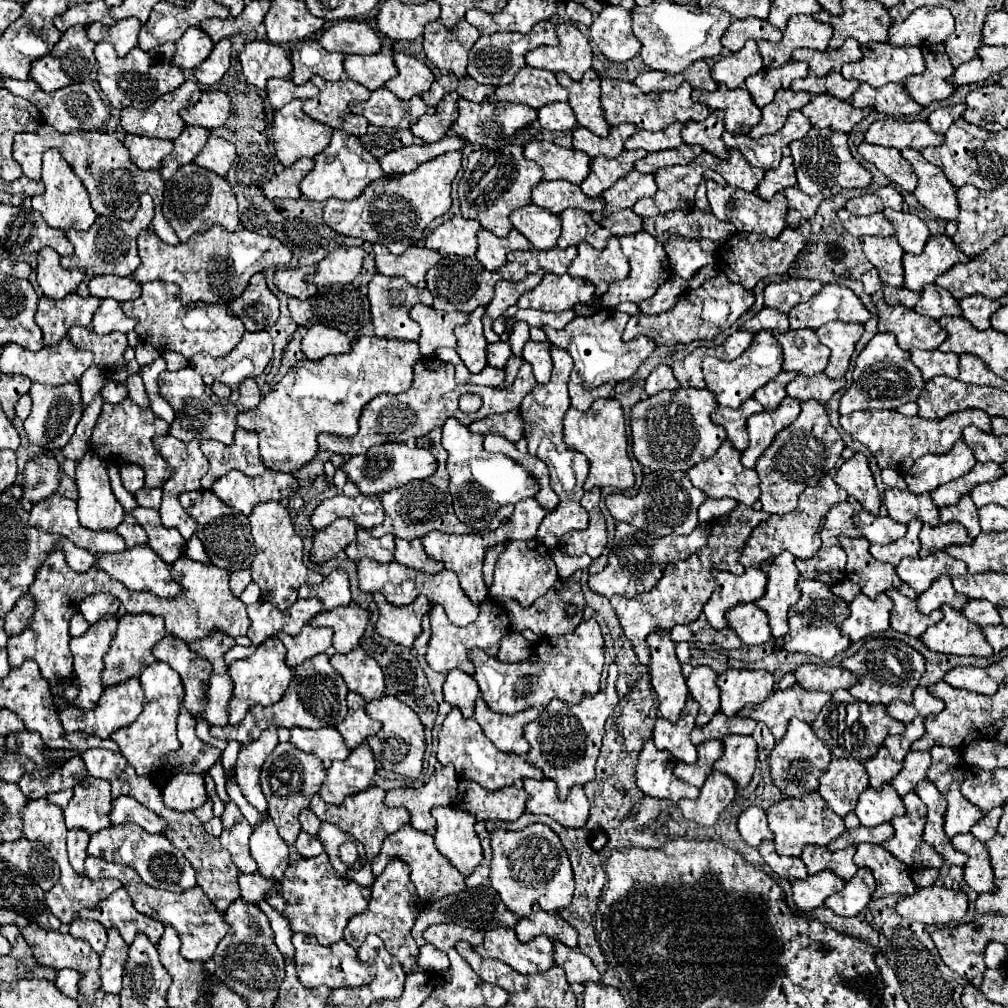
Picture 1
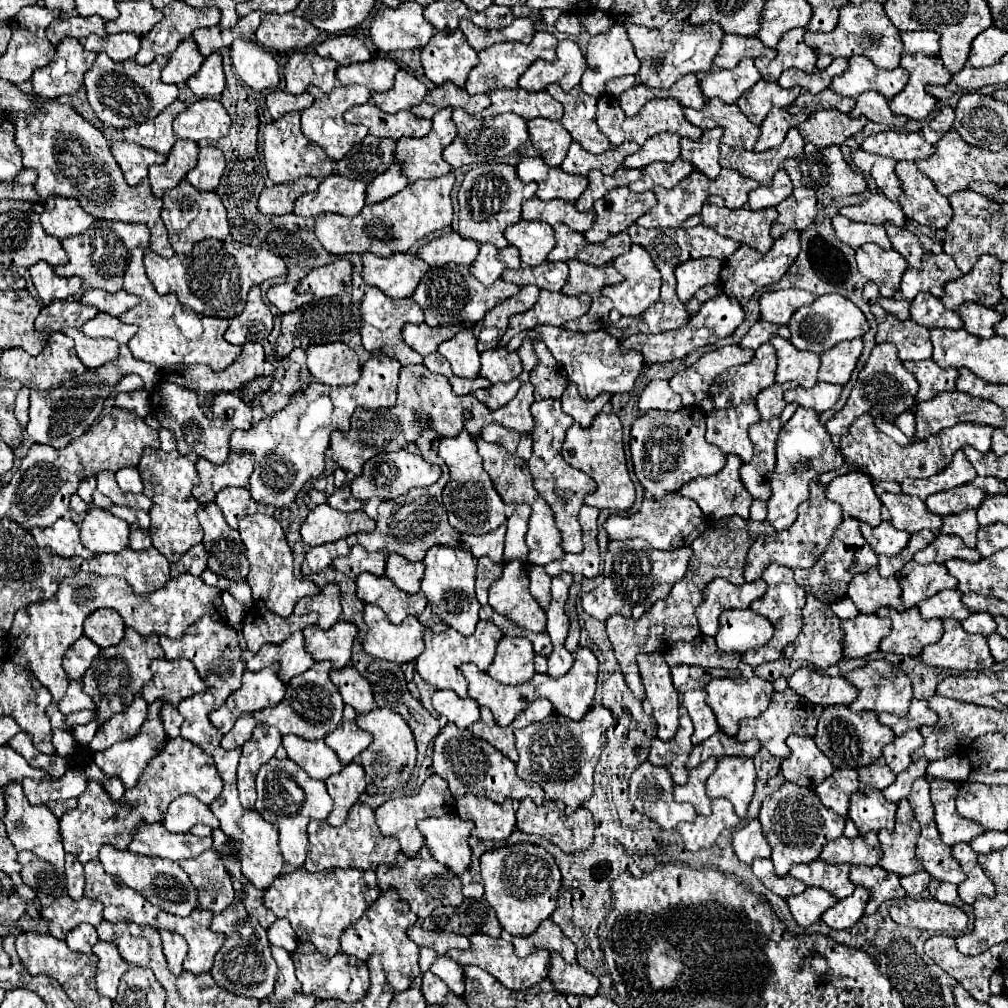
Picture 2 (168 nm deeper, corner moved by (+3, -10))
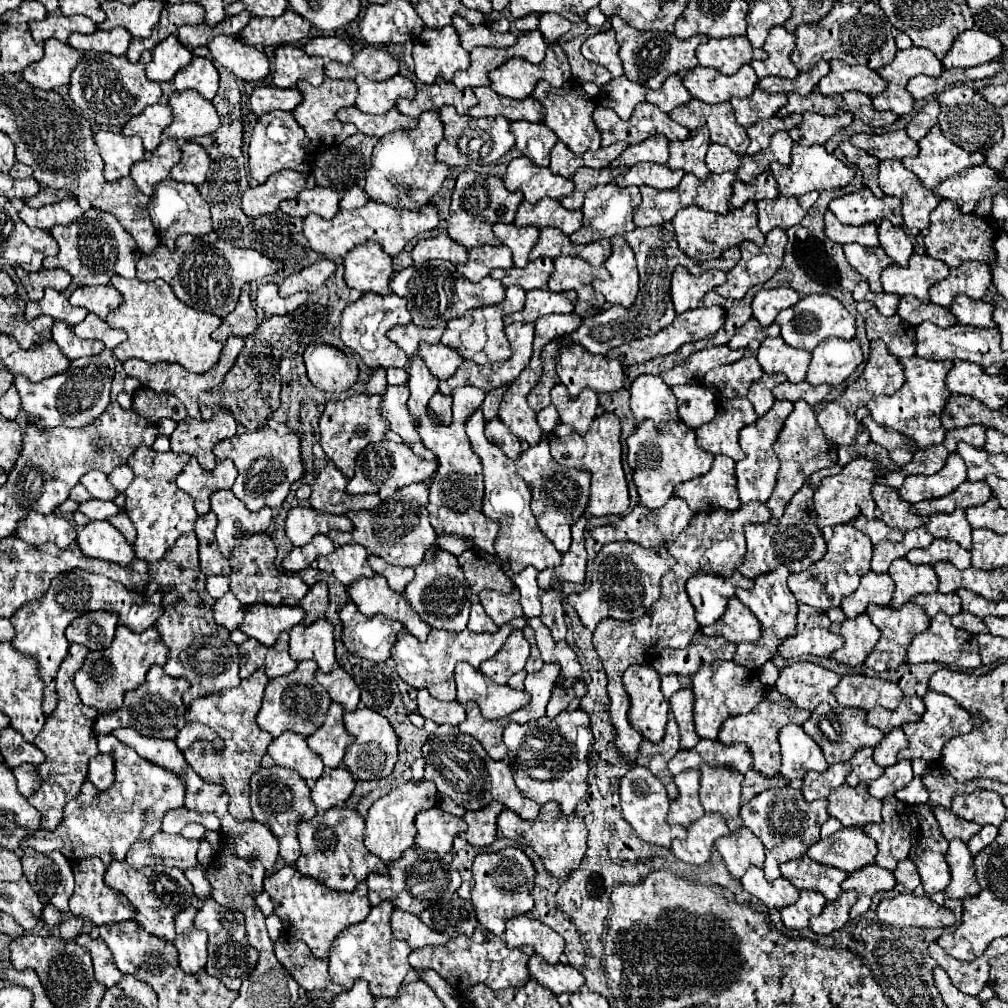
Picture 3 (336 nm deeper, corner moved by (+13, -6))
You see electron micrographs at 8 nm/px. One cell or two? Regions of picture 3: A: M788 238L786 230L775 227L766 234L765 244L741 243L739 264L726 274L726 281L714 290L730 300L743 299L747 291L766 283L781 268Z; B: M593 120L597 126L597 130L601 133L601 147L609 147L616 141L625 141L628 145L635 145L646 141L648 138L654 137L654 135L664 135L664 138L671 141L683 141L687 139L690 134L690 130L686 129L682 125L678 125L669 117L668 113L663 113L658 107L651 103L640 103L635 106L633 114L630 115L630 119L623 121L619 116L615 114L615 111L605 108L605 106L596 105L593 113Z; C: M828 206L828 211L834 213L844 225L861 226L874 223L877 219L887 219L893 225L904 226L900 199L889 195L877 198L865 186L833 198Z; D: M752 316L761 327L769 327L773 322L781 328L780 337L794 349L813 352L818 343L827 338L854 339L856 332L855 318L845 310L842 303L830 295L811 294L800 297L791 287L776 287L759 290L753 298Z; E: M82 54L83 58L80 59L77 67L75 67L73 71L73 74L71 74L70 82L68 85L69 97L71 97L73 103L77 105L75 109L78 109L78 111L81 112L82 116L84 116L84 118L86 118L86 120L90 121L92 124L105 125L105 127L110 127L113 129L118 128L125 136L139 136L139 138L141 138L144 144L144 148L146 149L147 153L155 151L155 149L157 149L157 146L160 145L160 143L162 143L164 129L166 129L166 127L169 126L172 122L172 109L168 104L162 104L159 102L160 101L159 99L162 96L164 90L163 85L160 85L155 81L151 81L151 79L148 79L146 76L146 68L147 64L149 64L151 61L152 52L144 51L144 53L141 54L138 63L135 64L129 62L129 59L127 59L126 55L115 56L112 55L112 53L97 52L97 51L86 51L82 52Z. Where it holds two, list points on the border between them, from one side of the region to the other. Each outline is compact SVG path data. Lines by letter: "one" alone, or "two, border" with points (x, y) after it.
A: one
B: one
C: one
D: two, border (801, 297), (797, 302), (784, 308), (775, 317), (776, 321)
E: two, border (158, 102), (150, 104), (133, 116), (121, 129)

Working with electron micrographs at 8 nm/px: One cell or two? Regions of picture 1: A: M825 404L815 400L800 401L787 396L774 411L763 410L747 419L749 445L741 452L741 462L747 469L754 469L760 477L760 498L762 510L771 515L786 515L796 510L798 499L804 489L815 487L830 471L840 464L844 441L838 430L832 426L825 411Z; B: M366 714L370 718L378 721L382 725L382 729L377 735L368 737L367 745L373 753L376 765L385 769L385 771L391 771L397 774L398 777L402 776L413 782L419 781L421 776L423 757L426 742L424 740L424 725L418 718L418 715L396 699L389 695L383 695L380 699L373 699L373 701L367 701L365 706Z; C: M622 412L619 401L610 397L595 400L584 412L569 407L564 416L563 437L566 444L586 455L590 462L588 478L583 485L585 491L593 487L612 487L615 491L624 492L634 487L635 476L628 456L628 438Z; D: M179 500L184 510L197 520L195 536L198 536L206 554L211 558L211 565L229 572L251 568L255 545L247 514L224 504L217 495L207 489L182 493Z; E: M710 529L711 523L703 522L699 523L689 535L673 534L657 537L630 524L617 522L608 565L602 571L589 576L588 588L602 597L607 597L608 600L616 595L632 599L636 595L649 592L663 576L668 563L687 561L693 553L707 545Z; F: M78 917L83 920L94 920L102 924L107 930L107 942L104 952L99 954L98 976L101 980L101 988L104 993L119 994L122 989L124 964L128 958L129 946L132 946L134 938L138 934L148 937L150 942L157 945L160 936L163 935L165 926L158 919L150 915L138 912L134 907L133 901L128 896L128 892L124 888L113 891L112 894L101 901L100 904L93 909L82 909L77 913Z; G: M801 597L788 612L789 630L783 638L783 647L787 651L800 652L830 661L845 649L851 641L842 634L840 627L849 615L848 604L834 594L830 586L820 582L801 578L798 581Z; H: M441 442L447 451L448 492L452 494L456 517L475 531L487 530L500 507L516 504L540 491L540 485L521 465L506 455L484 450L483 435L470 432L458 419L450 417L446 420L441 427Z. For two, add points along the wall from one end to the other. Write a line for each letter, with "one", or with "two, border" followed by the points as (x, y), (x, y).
A: two, border (800, 401), (798, 414), (763, 451), (756, 461), (755, 469)
B: one
C: one
D: one
E: one
F: two, border (107, 930), (113, 927), (129, 945)
G: one
H: one

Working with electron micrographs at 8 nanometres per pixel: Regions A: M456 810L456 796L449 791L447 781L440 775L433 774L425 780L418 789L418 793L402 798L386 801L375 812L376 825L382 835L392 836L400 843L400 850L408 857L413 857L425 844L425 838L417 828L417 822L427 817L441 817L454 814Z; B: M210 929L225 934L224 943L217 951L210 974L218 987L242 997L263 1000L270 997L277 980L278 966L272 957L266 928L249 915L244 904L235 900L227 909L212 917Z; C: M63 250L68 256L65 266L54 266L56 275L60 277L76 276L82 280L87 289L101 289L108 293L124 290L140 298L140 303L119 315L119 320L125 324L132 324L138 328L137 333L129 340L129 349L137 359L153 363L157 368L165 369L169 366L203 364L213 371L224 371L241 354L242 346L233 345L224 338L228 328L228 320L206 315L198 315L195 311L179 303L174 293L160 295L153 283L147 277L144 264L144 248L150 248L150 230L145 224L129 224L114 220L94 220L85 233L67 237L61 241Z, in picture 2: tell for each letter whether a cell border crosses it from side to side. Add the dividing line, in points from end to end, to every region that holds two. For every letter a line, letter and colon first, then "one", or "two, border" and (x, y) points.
A: one
B: one
C: two, border (143, 248), (136, 246), (130, 253), (130, 259), (123, 275), (123, 289)

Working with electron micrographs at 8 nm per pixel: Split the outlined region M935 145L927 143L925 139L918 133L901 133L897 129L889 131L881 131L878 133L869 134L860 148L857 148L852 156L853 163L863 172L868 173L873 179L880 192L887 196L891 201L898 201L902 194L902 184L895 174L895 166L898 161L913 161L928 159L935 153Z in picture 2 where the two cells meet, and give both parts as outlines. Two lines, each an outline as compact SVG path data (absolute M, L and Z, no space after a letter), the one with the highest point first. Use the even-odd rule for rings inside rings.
M897 129L869 134L860 148L867 153L890 157L895 162L928 159L935 153L935 145L927 143L918 133L901 133Z
M857 148L853 154L853 163L863 172L868 173L880 192L891 201L898 201L902 194L902 184L895 174L896 162L890 157L867 153L862 148Z

